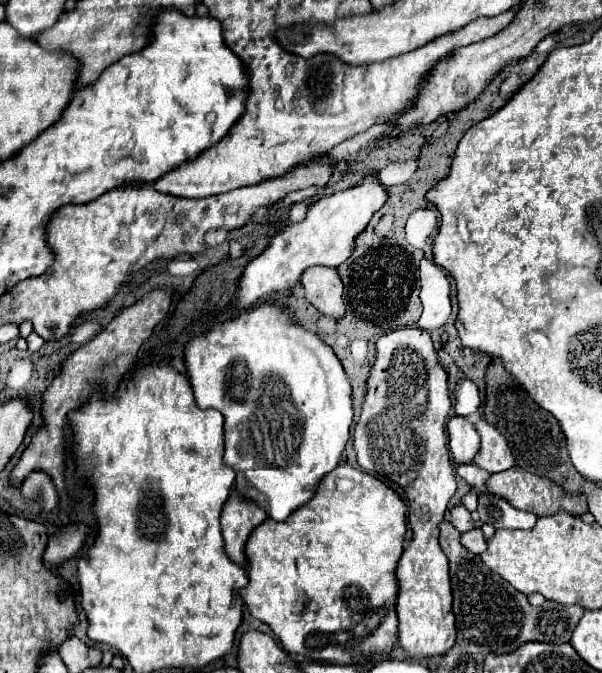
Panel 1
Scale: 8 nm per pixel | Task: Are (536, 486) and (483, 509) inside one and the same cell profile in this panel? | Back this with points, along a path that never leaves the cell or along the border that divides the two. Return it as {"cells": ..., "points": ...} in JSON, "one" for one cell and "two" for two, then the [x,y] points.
{"cells":"two","points":[[487,492],[506,498],[514,507],[517,507],[522,511],[529,511],[530,513],[533,513],[537,516]]}

